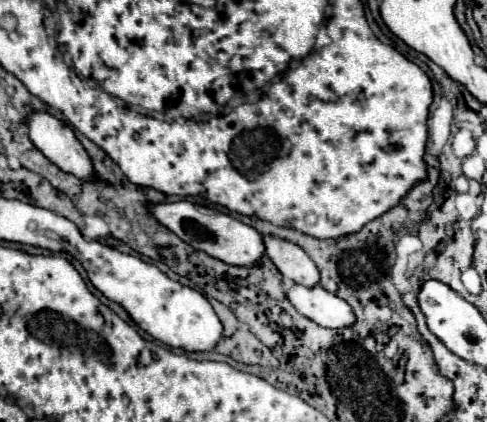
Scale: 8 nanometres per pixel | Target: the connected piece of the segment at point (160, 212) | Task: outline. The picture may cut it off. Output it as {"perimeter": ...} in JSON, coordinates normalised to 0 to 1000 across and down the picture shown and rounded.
{"perimeter":[[[361,476],[361,481],[304,481],[304,495],[308,495],[308,505],[316,505],[316,514],[337,538],[345,538],[353,552],[361,552],[378,576],[386,576],[398,590],[419,595],[460,623],[517,633],[517,628],[530,628],[542,604],[538,557],[522,538],[513,538],[456,500],[444,500],[435,491],[419,491],[419,486],[390,481],[390,476]]]}

